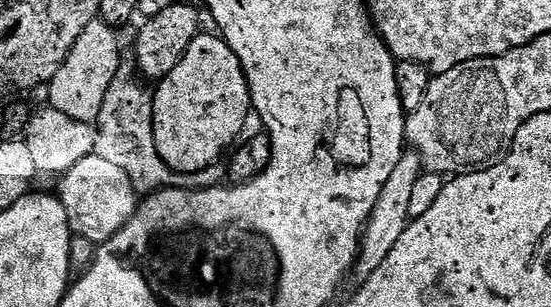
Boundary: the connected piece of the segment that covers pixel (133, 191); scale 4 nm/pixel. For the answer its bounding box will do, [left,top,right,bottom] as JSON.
[60,152,140,244]

